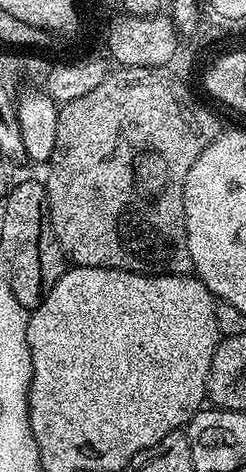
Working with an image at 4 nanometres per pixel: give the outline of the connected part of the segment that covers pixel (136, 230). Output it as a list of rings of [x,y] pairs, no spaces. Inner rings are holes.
[[[143,64],[140,67],[120,67],[109,72],[108,77],[102,79],[98,87],[94,87],[94,91],[86,91],[82,99],[74,99],[70,107],[61,108],[58,115],[58,139],[54,139],[54,155],[46,163],[46,169],[48,169],[46,188],[48,190],[48,217],[52,221],[52,230],[65,258],[81,257],[79,260],[83,265],[95,269],[128,268],[131,273],[150,273],[152,276],[164,273],[183,276],[193,270],[187,238],[183,235],[183,220],[169,221],[169,216],[172,209],[180,211],[184,208],[184,184],[188,166],[192,165],[194,159],[198,159],[198,155],[202,155],[202,151],[222,129],[222,125],[216,122],[215,115],[203,104],[205,102],[201,98],[186,93],[182,82],[173,80],[172,74],[168,73],[164,67],[149,69],[147,64]],[[156,234],[165,236],[164,240],[157,243],[154,237]]]

